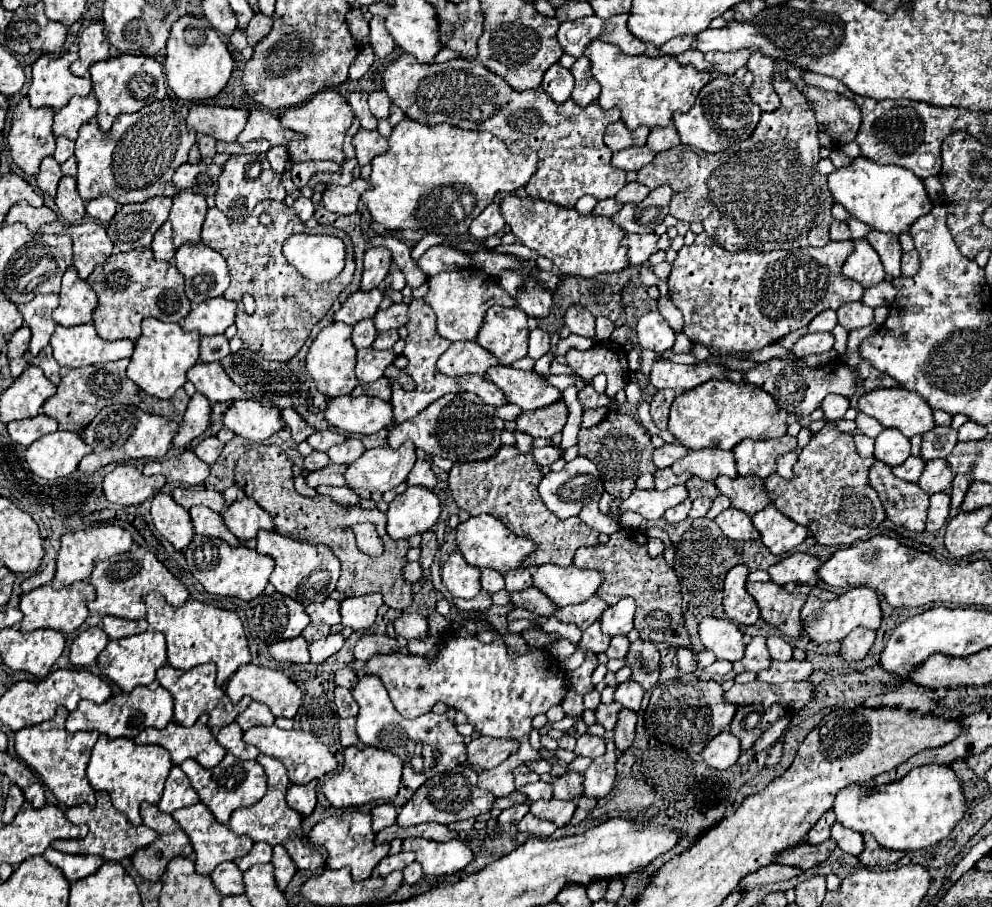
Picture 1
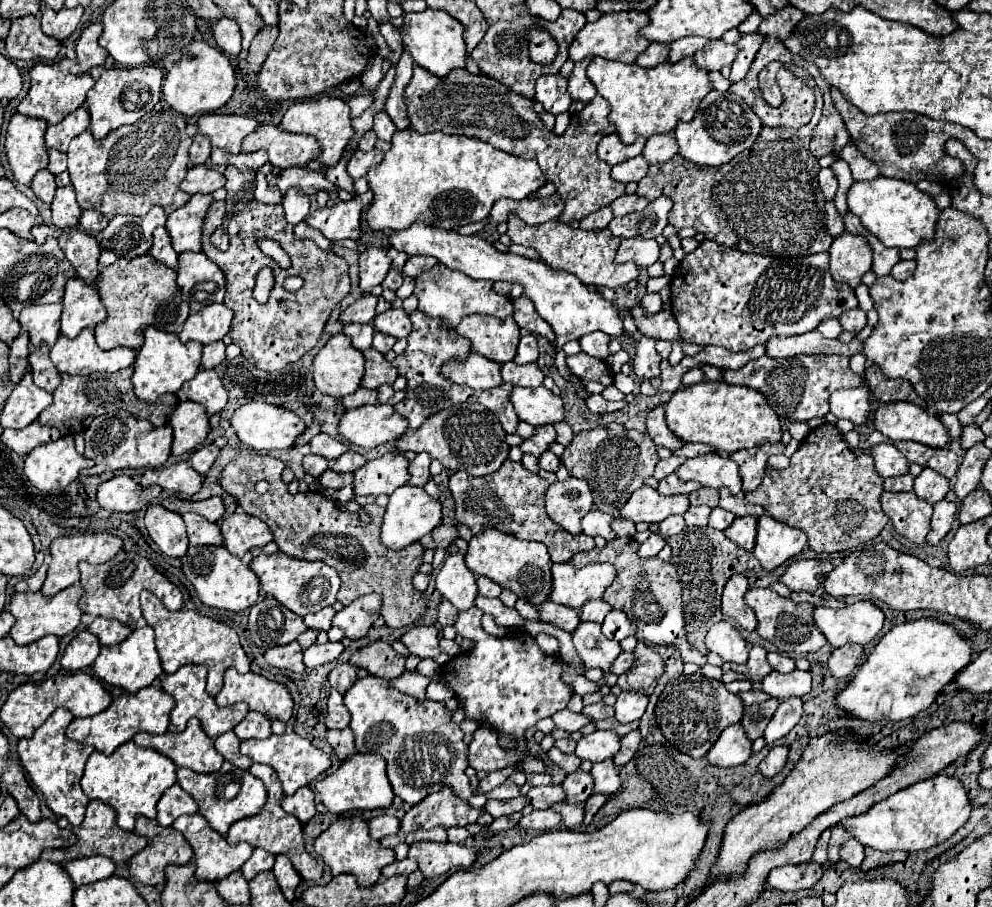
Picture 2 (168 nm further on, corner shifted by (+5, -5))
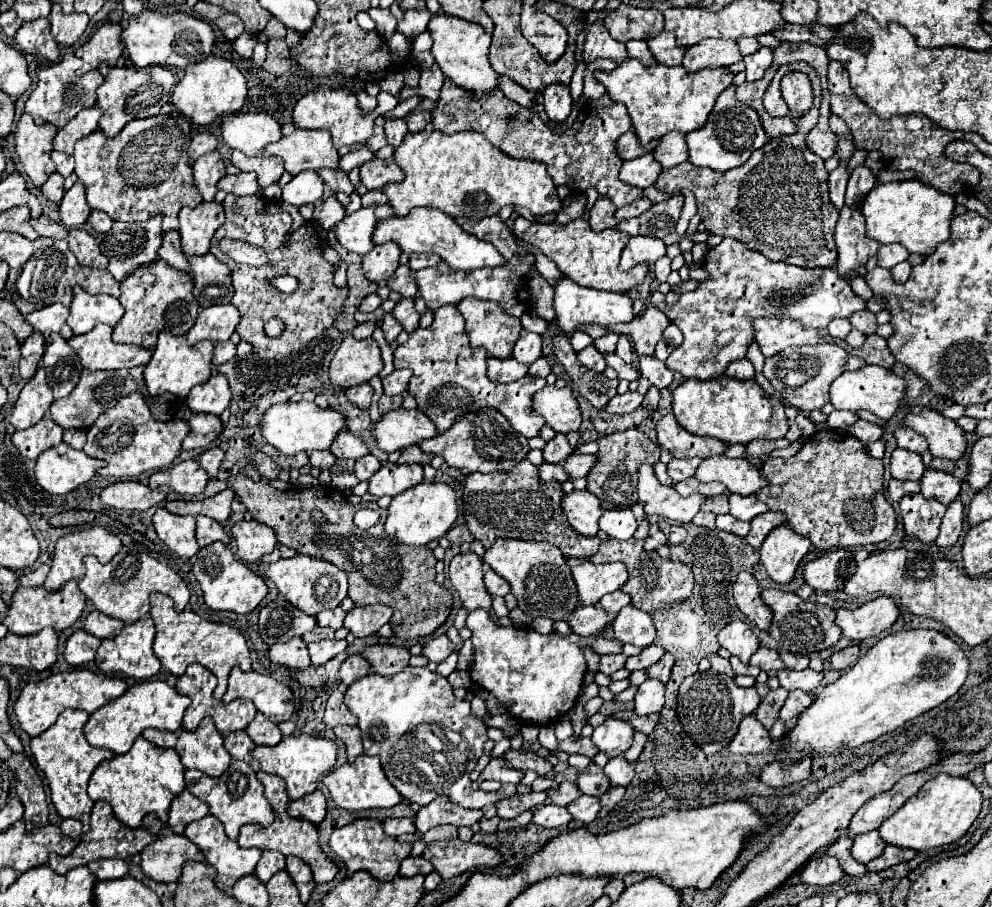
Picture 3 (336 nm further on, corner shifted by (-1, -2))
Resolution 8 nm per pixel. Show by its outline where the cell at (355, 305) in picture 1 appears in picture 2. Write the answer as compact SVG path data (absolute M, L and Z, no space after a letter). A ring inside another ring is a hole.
M364 294L362 298L358 298L354 304L350 304L342 316L340 316L340 322L344 324L350 324L350 322L372 322L374 316L376 316L376 302L378 298L372 296L372 294Z

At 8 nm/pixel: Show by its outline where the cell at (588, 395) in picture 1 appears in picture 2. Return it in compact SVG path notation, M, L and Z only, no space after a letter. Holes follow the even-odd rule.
M590 394L588 400L586 400L586 406L588 406L590 412L594 412L594 414L606 414L606 412L622 410L622 408L626 406L626 400L622 400L622 402L608 402L608 400L604 400L600 394Z

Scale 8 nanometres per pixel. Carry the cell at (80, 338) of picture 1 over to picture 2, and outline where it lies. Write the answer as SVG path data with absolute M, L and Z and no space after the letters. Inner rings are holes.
M84 328L76 338L60 336L50 350L50 358L60 372L84 376L92 372L116 372L120 368L128 368L136 360L136 350L102 350L94 340L94 332L90 328Z

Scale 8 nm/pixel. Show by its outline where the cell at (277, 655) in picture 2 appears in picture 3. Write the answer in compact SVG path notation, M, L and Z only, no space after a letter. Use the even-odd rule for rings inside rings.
M294 637L286 643L276 643L270 647L270 661L292 669L306 669L310 665L306 643L300 637Z

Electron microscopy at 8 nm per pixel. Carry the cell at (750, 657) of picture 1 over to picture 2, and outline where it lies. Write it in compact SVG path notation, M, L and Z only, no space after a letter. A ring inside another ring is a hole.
M754 646L750 650L750 658L744 666L732 666L732 670L736 672L744 672L744 674L750 674L750 676L768 676L772 672L772 666L768 664L766 660L766 650L762 646Z

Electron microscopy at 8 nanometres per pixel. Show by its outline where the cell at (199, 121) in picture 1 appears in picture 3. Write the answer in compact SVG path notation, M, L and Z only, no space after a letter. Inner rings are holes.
M234 113L224 115L220 123L222 139L228 147L246 155L260 155L262 147L278 141L280 125L268 113Z

